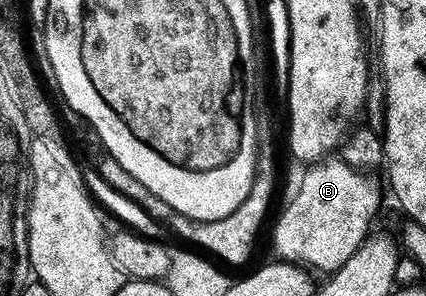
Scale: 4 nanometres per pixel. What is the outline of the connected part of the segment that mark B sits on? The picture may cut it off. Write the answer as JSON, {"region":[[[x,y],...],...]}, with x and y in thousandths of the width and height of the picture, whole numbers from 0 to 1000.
{"region":[[[758,537],[721,571],[690,669],[643,760],[646,858],[660,878],[775,929],[826,875],[871,784],[869,757],[897,693],[897,639],[866,581],[817,564],[800,537]]]}

